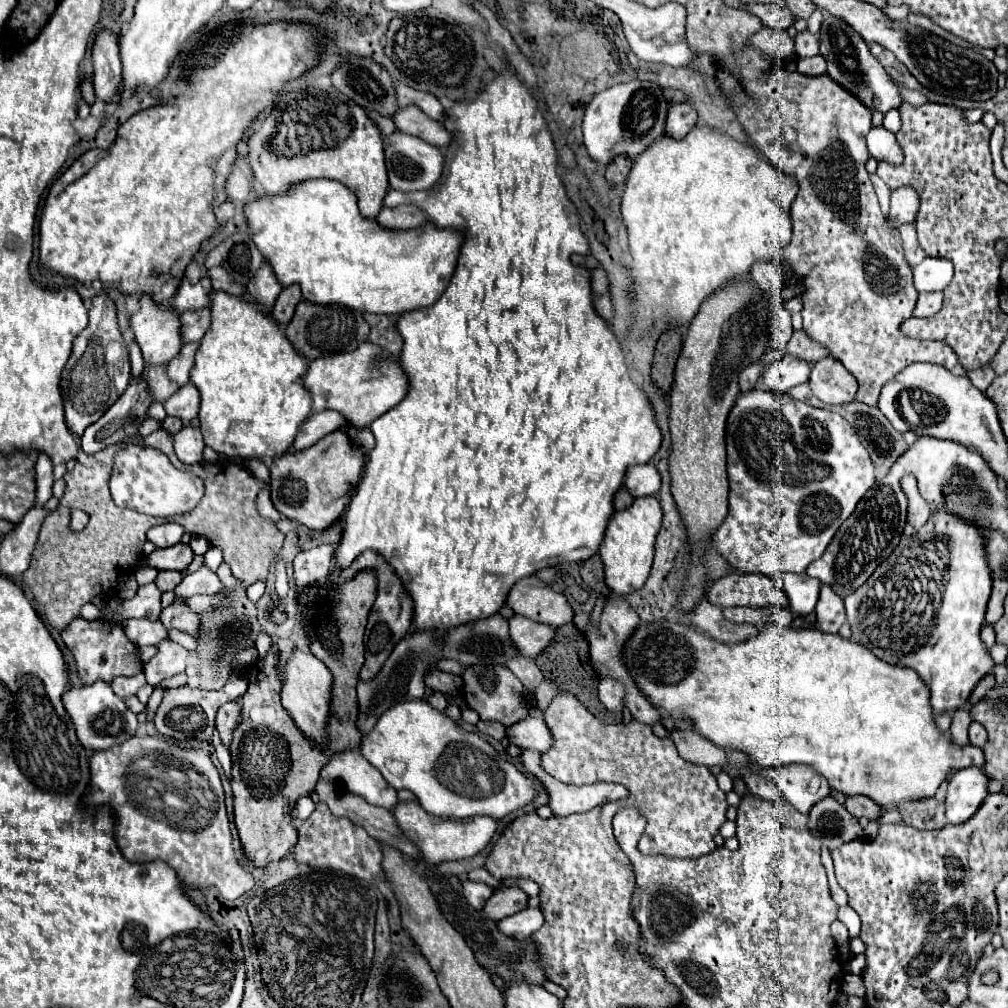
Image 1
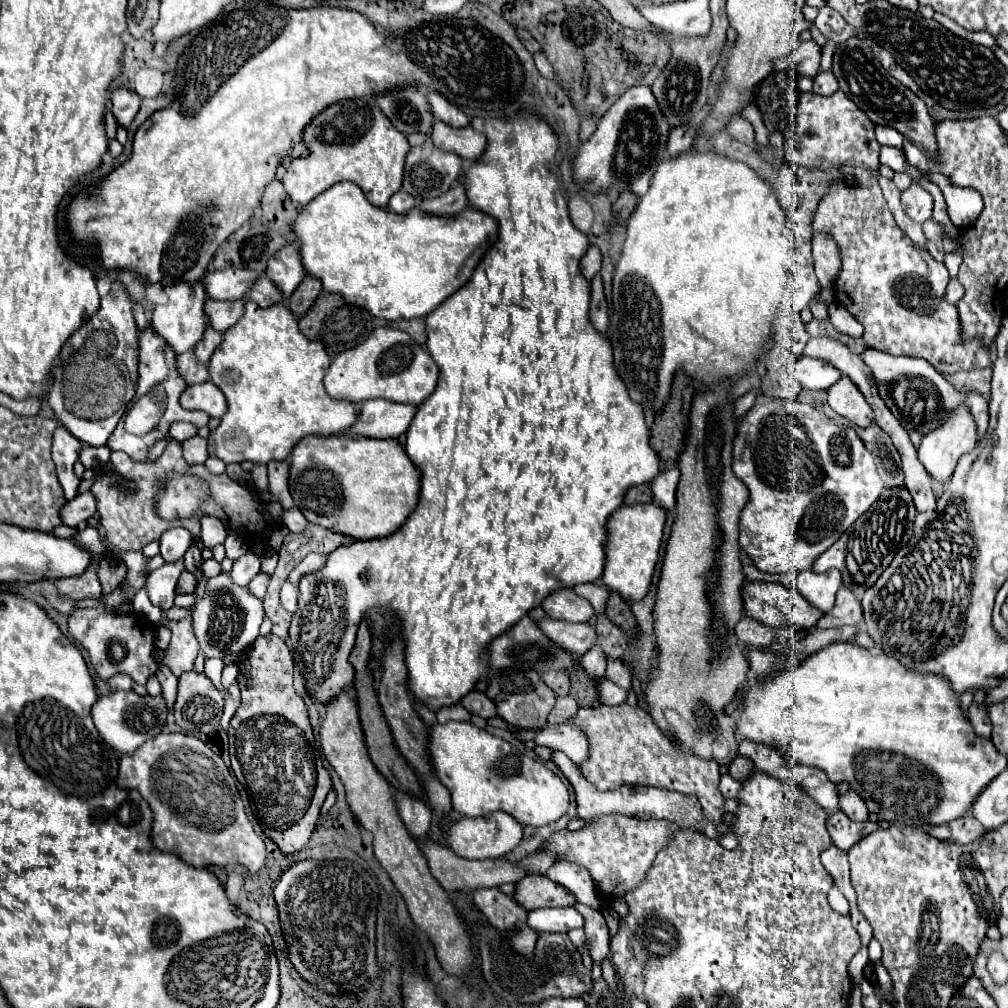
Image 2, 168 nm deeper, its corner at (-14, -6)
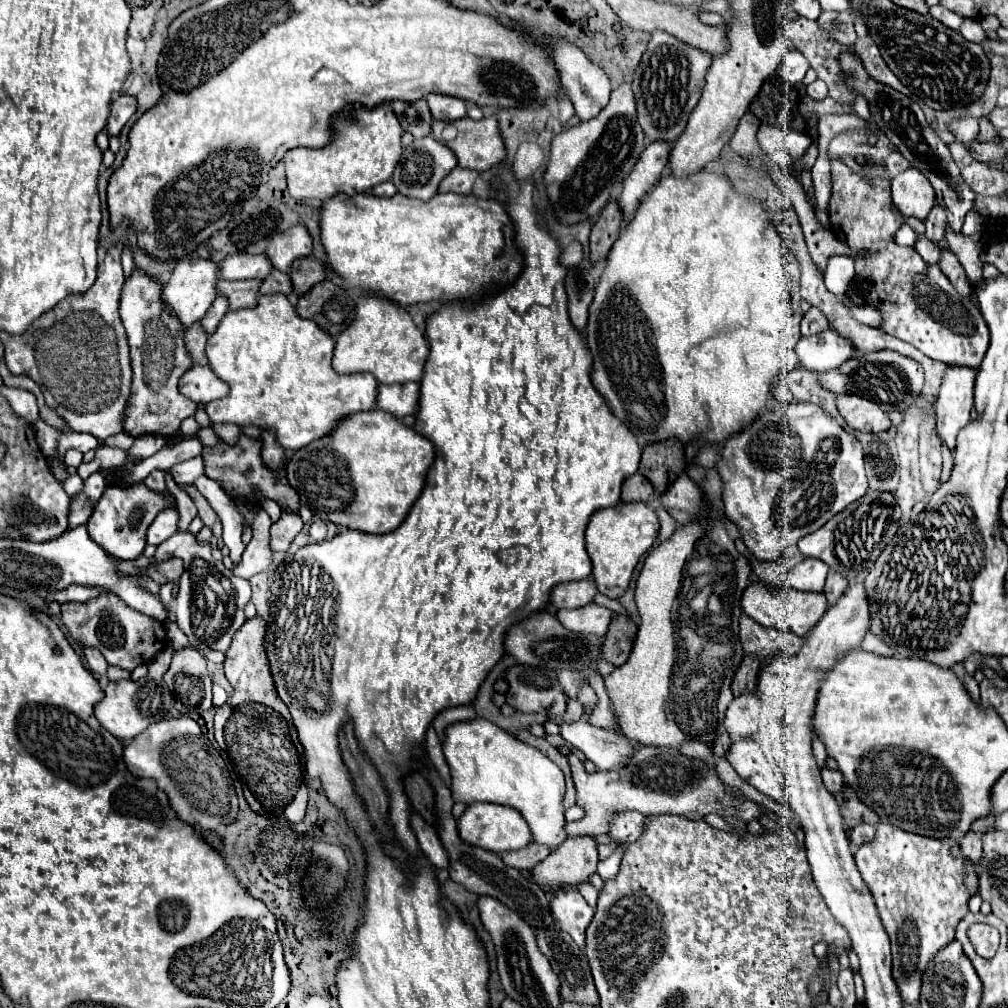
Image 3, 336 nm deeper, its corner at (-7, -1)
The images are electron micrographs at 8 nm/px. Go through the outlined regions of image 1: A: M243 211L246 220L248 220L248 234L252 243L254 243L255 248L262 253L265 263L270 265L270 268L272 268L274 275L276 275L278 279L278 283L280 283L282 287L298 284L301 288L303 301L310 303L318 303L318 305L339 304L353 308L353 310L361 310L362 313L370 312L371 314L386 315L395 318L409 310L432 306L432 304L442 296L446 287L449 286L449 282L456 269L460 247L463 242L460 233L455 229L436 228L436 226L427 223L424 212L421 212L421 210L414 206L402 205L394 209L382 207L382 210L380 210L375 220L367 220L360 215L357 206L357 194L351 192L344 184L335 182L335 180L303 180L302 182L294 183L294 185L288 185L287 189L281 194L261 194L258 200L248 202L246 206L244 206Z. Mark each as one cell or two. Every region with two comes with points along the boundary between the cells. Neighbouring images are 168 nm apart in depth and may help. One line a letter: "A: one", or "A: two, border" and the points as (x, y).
A: two, border (374, 221), (392, 231), (405, 231), (426, 223)

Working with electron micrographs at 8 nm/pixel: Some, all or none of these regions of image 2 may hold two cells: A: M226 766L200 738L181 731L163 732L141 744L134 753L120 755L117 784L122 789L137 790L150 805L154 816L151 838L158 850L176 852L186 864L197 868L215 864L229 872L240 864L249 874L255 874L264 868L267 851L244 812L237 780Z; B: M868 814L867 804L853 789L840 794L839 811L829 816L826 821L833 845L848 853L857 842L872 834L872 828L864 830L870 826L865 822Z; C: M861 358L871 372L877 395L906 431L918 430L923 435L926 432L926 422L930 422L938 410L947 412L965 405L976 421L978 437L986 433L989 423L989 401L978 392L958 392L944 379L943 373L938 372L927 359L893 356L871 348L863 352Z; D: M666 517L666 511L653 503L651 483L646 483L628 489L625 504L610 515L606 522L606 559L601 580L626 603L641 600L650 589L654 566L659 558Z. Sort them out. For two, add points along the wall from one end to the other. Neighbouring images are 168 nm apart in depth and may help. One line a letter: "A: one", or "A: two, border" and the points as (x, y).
A: one
B: two, border (839, 811), (843, 811), (855, 821), (864, 822)
C: one
D: two, border (625, 503), (639, 503), (652, 503)

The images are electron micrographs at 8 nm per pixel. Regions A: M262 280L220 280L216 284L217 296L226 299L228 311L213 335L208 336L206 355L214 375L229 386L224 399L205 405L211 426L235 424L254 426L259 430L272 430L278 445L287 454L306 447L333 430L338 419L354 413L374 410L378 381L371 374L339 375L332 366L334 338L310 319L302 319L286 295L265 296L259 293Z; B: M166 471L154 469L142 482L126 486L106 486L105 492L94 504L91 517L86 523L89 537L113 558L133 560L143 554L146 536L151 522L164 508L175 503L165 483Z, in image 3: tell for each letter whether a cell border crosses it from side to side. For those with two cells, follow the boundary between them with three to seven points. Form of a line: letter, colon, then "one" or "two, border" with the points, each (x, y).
A: two, border (260, 294), (257, 297), (257, 302), (252, 306), (228, 310)
B: two, border (141, 482), (156, 492), (168, 492)

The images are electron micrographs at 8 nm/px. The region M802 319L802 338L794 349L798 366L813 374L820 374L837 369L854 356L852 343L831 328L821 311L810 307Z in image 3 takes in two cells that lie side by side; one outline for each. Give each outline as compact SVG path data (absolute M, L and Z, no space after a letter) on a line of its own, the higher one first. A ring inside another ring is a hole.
M810 307L809 311L803 314L802 319L800 324L802 337L821 335L832 329L828 319L825 318L821 311L816 310L814 307Z
M833 328L821 335L802 337L796 345L794 351L798 366L813 374L837 369L854 356L852 343Z

